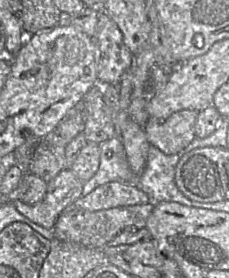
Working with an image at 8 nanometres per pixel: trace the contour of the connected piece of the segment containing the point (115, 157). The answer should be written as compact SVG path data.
M119 135L107 140L100 146L100 164L95 175L84 182L82 196L92 192L110 181L120 181L123 183L135 183L136 178L132 178L129 173L129 164L127 161L125 148Z

